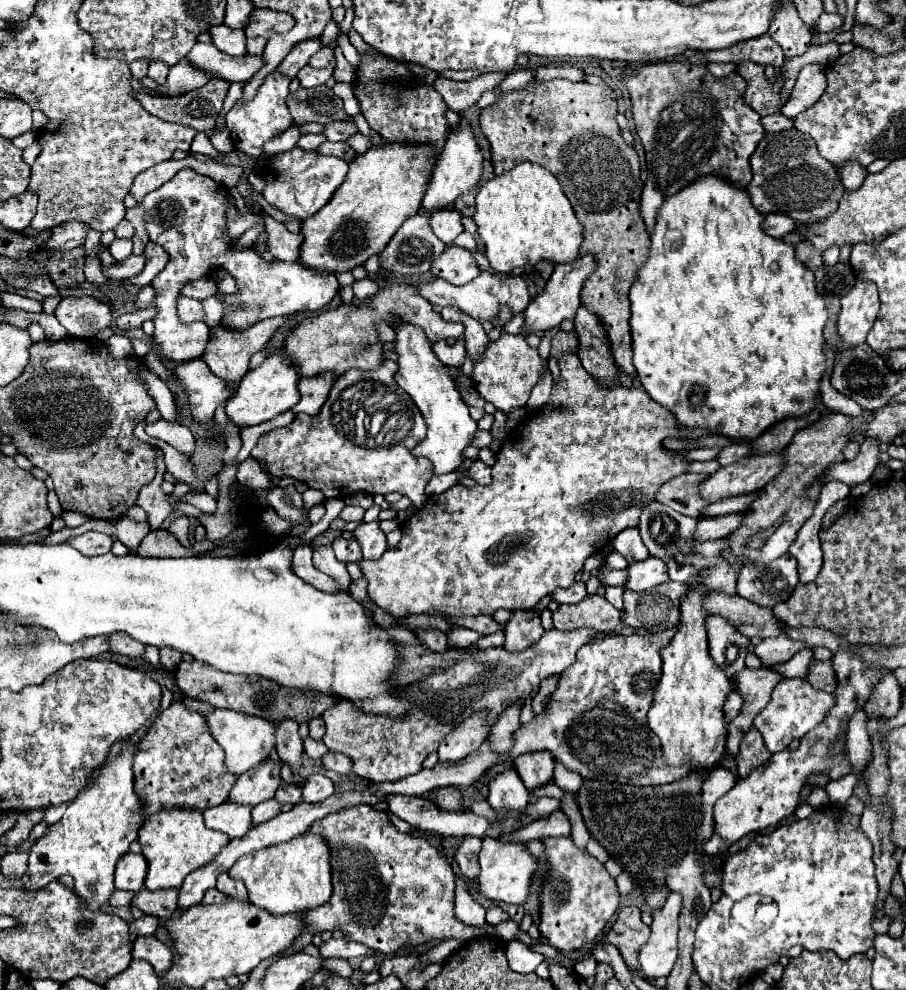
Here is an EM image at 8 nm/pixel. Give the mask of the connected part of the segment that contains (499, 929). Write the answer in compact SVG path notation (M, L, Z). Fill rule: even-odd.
M508 918L506 922L500 922L500 924L496 924L496 926L494 926L494 932L496 932L502 940L506 940L506 942L514 940L514 938L516 938L516 934L518 934L518 930L520 930L520 924L518 924L518 922L514 922L512 918Z

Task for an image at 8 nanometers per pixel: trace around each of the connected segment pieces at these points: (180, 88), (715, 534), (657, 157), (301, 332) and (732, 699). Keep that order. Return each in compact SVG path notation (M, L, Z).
M182 60L170 68L164 88L150 90L154 96L180 96L184 92L196 90L204 86L212 76L204 76L204 72L196 72L196 68L188 68L188 62Z
M744 512L724 514L724 516L712 516L712 518L700 518L696 526L696 538L698 540L716 540L716 538L728 538L732 532L736 532L742 524Z
M658 62L642 66L630 74L624 74L624 84L630 92L632 100L632 116L636 122L636 134L642 140L648 162L648 180L642 190L642 216L648 232L652 232L652 224L660 204L672 194L696 180L704 174L720 174L732 180L736 186L746 188L752 180L750 156L754 154L758 142L764 138L764 128L760 124L760 114L748 108L744 102L744 78L732 72L728 78L716 78L708 72L706 66L682 62Z
M390 284L378 290L372 298L362 300L360 306L356 304L342 304L332 310L324 310L314 318L306 318L300 326L296 326L288 338L282 354L292 356L302 376L320 376L332 372L334 376L342 376L350 368L358 370L376 370L380 368L384 358L384 342L378 338L376 324L386 322L388 326L396 322L412 324L424 330L426 338L436 344L440 340L464 340L464 324L462 322L448 322L438 312L432 310L432 304L418 294L418 288L412 284Z
M730 692L730 696L726 698L726 704L724 704L724 720L726 722L732 722L732 718L738 714L740 706L742 706L740 696L736 692Z

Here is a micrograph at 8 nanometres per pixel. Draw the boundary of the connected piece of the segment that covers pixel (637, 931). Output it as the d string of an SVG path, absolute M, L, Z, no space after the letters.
M626 906L620 910L612 930L604 936L606 940L610 940L622 954L624 962L632 968L636 968L636 956L640 952L640 946L648 940L650 936L650 926L646 926L640 920L640 910L636 906Z

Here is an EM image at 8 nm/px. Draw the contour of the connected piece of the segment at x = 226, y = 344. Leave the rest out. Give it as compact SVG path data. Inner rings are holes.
M274 316L268 320L262 320L258 324L254 324L252 328L244 330L244 332L234 332L234 330L226 330L222 326L216 326L210 334L210 342L202 354L202 360L208 364L208 368L212 368L212 372L216 376L220 376L226 382L240 382L242 376L248 372L248 362L250 356L256 354L272 336L278 328L286 328L286 324L292 320L292 316Z

